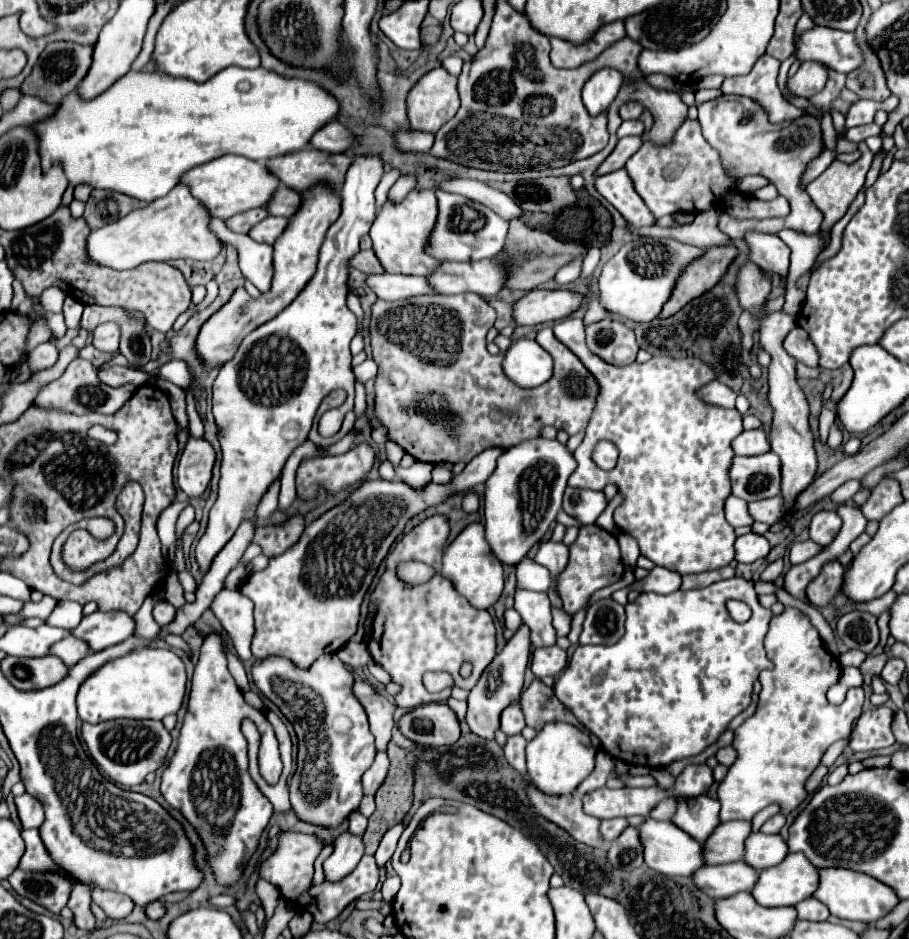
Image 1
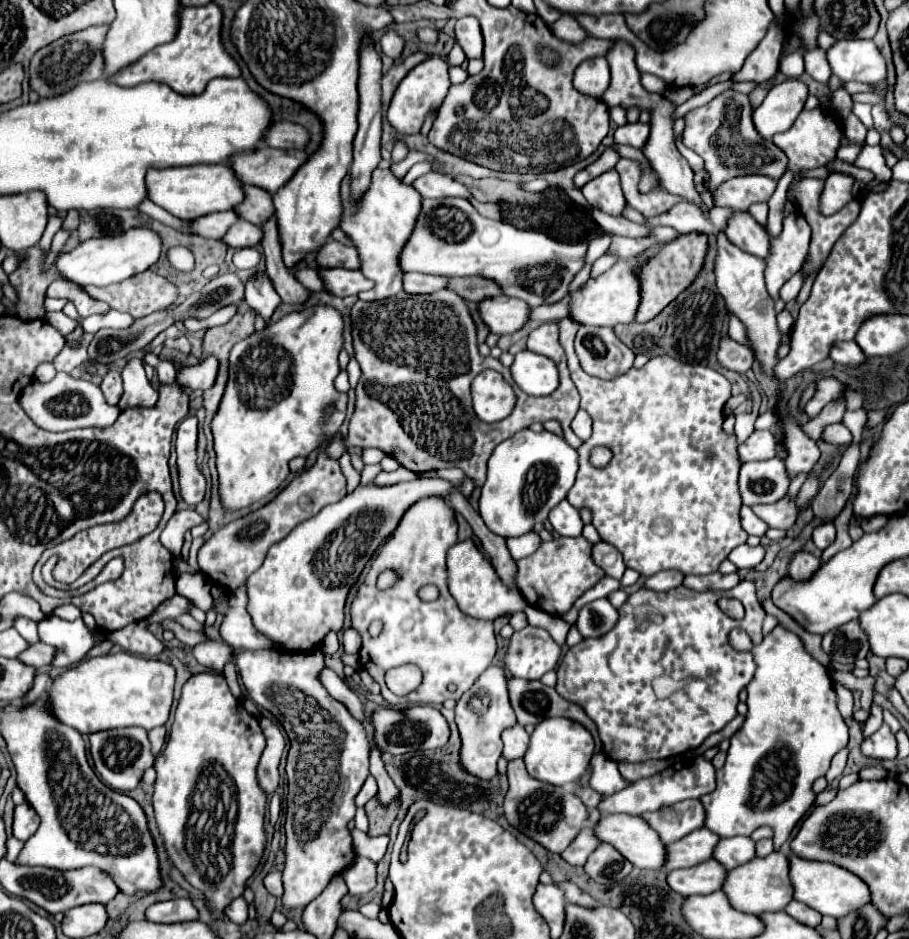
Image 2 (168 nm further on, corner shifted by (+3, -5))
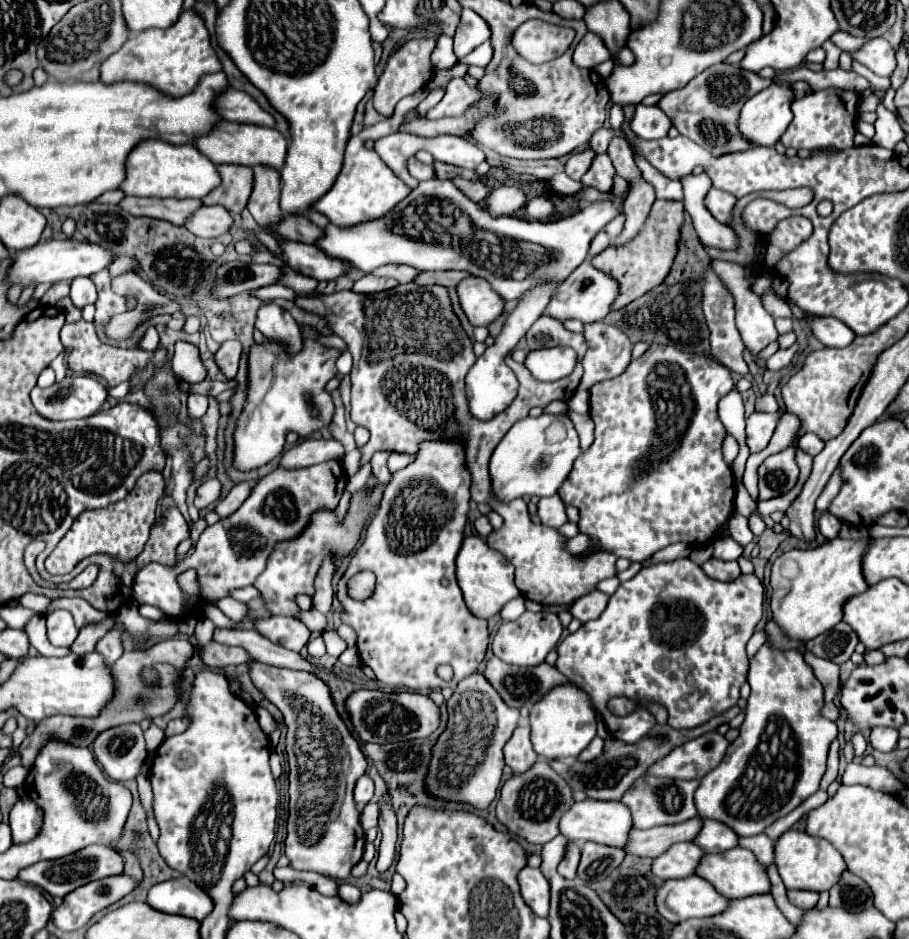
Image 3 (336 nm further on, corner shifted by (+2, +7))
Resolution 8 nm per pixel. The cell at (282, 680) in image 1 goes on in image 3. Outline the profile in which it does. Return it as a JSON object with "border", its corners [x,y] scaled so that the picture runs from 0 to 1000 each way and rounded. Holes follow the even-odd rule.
{"border":[[[274,704],[276,723],[281,732],[311,759],[316,770],[316,808],[318,814],[318,874],[316,874],[316,894],[314,911],[320,915],[322,925],[355,930],[364,936],[377,938],[384,934],[388,921],[399,913],[402,885],[395,881],[395,862],[388,853],[391,832],[402,823],[404,810],[397,800],[397,793],[388,787],[380,770],[369,757],[364,738],[355,725],[340,717],[296,710],[285,704]]]}

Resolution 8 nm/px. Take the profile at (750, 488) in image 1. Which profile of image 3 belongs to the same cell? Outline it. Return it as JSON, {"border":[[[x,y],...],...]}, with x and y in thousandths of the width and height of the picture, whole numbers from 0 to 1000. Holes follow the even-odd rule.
{"border":[[[866,476],[864,480],[844,487],[835,497],[835,534],[866,525],[877,512],[879,497],[875,491],[875,476]]]}

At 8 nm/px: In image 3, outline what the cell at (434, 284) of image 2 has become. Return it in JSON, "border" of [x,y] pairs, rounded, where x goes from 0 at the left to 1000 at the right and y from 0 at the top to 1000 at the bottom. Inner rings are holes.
{"border":[[[421,282],[421,284],[413,286],[408,293],[413,293],[413,295],[432,295],[439,301],[450,301],[450,299],[457,297],[459,291],[461,289],[450,284],[450,282]]]}

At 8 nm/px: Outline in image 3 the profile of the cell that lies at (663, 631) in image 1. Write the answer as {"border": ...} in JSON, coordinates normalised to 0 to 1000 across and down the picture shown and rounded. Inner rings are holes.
{"border":[[[760,595],[721,600],[707,604],[696,617],[683,621],[659,659],[641,663],[635,674],[624,676],[615,685],[615,702],[611,710],[650,740],[650,747],[663,761],[670,781],[683,789],[699,791],[721,772],[721,764],[712,755],[714,749],[725,749],[734,755],[734,770],[738,774],[760,776],[811,751],[813,732],[822,725],[824,715],[820,687],[839,657],[839,638],[842,627],[831,612],[815,612],[813,617],[798,621],[778,614],[771,602]],[[674,742],[690,742],[699,747],[699,757],[688,764],[674,761],[668,753]]]}

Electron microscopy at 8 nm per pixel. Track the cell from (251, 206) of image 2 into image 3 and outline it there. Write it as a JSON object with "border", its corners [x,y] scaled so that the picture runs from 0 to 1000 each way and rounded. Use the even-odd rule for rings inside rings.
{"border":[[[241,176],[239,178],[243,195],[223,210],[223,218],[243,218],[250,225],[263,227],[270,223],[276,201],[278,201],[278,182],[276,178],[265,176]]]}

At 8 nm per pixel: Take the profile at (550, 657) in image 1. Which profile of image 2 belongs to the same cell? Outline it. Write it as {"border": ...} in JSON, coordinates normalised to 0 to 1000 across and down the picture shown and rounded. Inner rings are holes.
{"border":[[[581,666],[563,676],[554,710],[565,721],[585,725],[607,715],[614,702],[616,689],[607,683],[607,678],[598,670]]]}

